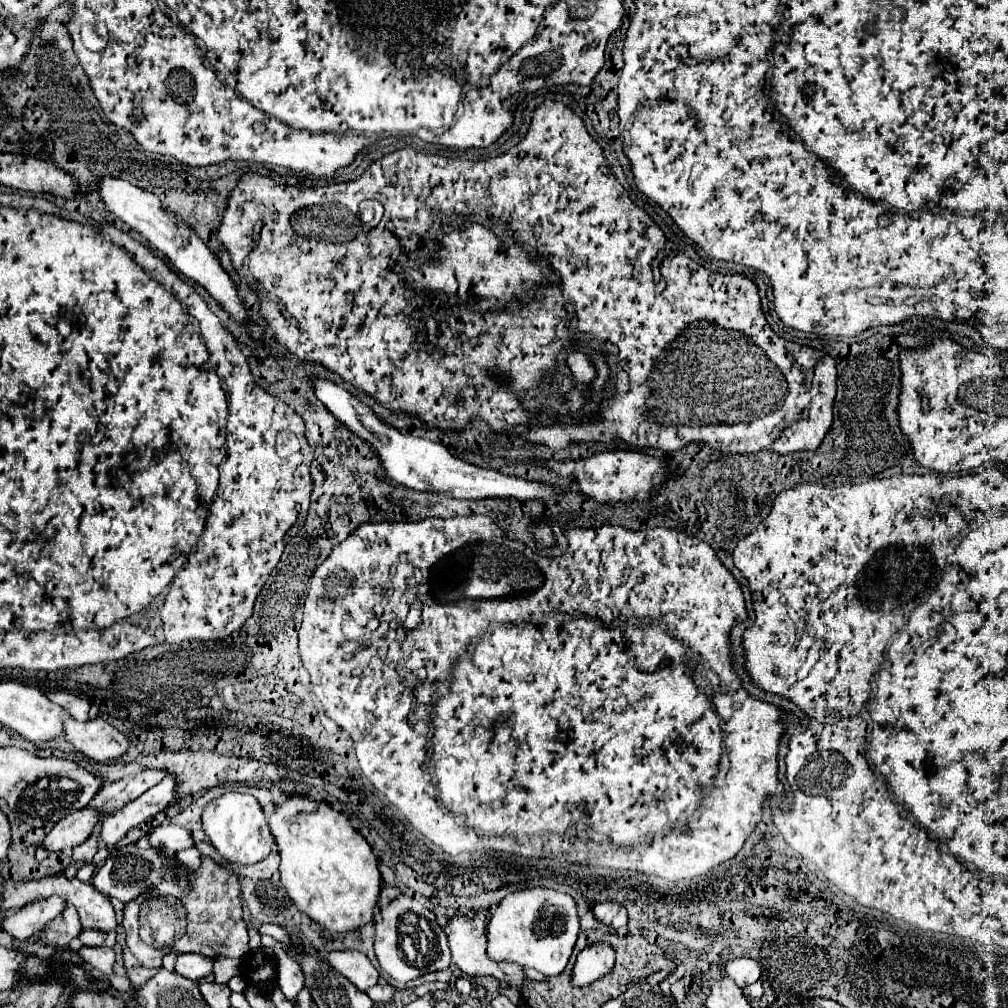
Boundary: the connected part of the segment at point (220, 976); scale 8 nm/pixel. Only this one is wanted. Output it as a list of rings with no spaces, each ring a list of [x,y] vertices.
[[[217,957],[214,959],[214,981],[216,983],[228,983],[234,975],[239,975],[242,971],[242,959],[230,959],[227,957]]]

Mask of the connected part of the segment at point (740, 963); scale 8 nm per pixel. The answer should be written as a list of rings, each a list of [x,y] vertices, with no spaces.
[[[740,957],[740,959],[734,959],[726,965],[726,975],[732,977],[740,989],[744,989],[760,979],[760,967],[754,959]]]

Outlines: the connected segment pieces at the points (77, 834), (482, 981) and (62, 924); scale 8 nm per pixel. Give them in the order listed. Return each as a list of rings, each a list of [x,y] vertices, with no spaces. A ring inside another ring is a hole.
[[[88,807],[82,811],[74,811],[60,819],[44,837],[42,847],[48,853],[62,851],[62,849],[72,849],[88,839],[88,835],[100,825],[100,815]]]
[[[477,976],[475,980],[486,991],[484,997],[480,997],[480,1003],[482,1003],[482,1007],[488,1007],[492,1003],[492,999],[500,995],[500,985],[496,979],[492,979],[490,976]]]
[[[72,905],[68,909],[64,909],[64,913],[60,917],[56,917],[54,921],[50,921],[42,931],[40,931],[40,943],[42,945],[50,945],[50,947],[68,947],[72,939],[76,939],[82,933],[82,925],[80,925],[80,917],[76,913],[76,909],[72,909]]]

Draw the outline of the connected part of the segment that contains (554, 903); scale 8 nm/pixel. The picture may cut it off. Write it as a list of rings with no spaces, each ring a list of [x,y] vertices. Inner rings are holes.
[[[542,887],[516,891],[500,901],[488,921],[488,957],[494,961],[510,961],[522,967],[532,967],[548,977],[560,975],[574,949],[578,931],[580,923],[576,915],[576,905],[570,895]],[[546,915],[562,921],[562,929],[554,929],[552,925],[548,927],[546,923],[542,923]],[[538,923],[542,923],[544,929],[536,929]]]

